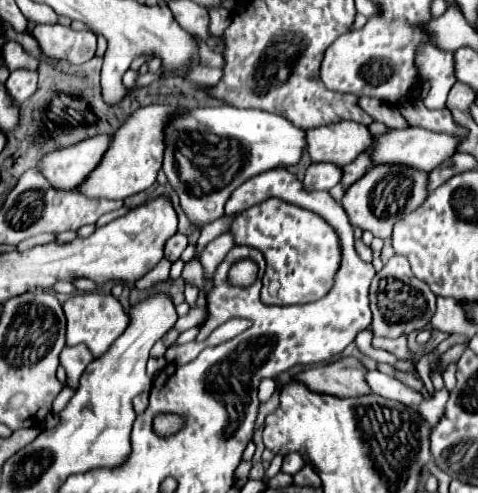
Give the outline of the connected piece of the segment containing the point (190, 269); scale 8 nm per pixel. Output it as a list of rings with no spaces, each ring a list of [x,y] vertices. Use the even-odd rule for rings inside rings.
[[[189,260],[187,264],[185,264],[185,268],[183,268],[183,278],[185,278],[185,282],[191,282],[191,284],[195,284],[199,290],[211,290],[213,286],[211,286],[211,282],[207,282],[205,280],[205,276],[203,276],[203,268],[201,268],[201,264],[199,264],[199,260]]]

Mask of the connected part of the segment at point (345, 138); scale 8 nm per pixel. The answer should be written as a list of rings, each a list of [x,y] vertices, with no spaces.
[[[337,122],[307,130],[307,152],[313,162],[351,164],[371,144],[371,132],[357,122]]]

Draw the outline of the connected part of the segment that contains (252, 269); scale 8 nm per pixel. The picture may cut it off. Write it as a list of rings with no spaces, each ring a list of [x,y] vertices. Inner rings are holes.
[[[249,259],[241,260],[231,267],[231,284],[235,286],[249,286],[253,284],[258,274],[258,266]]]

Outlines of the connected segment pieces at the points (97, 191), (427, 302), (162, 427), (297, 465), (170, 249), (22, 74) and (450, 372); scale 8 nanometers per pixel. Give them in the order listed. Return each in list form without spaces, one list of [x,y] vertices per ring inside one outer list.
[[[155,104],[135,110],[127,122],[113,134],[111,146],[105,152],[101,164],[91,172],[91,176],[77,188],[89,198],[109,198],[109,200],[125,200],[137,192],[147,190],[157,180],[157,172],[163,164],[165,150],[165,120],[173,116],[173,112],[183,112],[185,108],[171,104]]]
[[[393,256],[383,266],[383,270],[375,274],[369,290],[369,300],[373,312],[371,330],[375,336],[383,338],[397,338],[403,334],[407,336],[409,332],[419,332],[431,322],[435,314],[435,294],[429,290],[425,282],[413,276],[405,256]]]
[[[157,414],[153,420],[153,430],[157,436],[173,436],[185,426],[185,420],[177,414]]]
[[[291,452],[283,458],[283,468],[281,472],[287,472],[287,474],[297,474],[301,468],[305,466],[305,460],[297,454],[297,452]]]
[[[177,232],[177,234],[175,234],[173,238],[169,238],[167,244],[165,244],[165,258],[167,258],[169,262],[179,260],[181,252],[185,250],[185,246],[187,246],[187,236],[181,234],[181,232]]]
[[[27,68],[13,70],[5,86],[7,86],[9,96],[15,100],[15,104],[25,102],[37,90],[37,72],[27,70]]]
[[[452,362],[446,366],[446,369],[442,374],[445,388],[448,390],[449,393],[452,392],[452,390],[456,386],[456,370],[457,364],[455,362]]]

